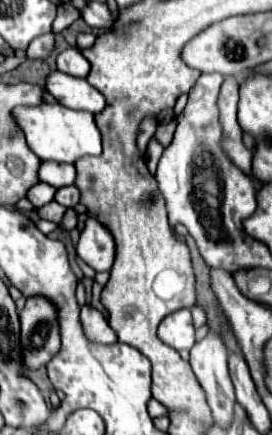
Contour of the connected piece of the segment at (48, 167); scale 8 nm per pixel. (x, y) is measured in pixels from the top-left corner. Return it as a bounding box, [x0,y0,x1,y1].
[39,162,75,188]

